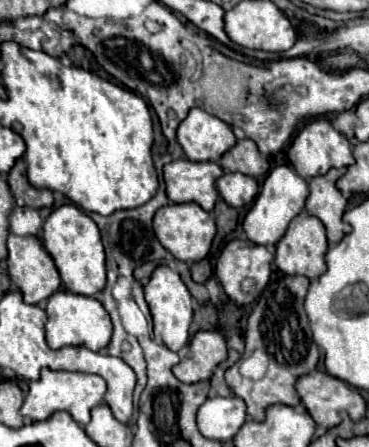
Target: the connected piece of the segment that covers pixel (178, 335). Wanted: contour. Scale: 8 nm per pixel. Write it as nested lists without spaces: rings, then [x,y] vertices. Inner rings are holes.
[[[158,266],[154,274],[150,276],[150,282],[144,286],[146,302],[152,312],[154,320],[154,336],[164,346],[168,346],[172,352],[182,350],[188,344],[190,338],[190,324],[192,324],[192,296],[184,282],[180,280],[180,274],[170,270],[168,266]]]

